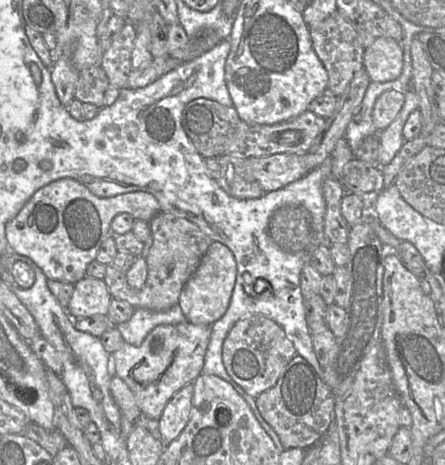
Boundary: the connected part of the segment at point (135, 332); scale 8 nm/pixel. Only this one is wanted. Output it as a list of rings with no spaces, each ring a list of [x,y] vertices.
[[[178,305],[166,311],[138,308],[134,310],[128,321],[115,325],[115,327],[127,344],[139,346],[155,327],[163,324],[175,325],[187,321]]]

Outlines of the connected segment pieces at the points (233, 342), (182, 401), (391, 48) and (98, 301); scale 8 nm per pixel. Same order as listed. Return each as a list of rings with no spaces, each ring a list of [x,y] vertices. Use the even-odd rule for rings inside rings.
[[[251,315],[236,322],[222,346],[222,360],[229,377],[255,398],[276,384],[284,367],[296,355],[295,346],[284,330],[261,315]]]
[[[193,386],[180,389],[167,403],[158,421],[160,441],[164,445],[175,440],[186,427],[192,406]]]
[[[378,38],[365,48],[362,68],[371,82],[388,82],[396,79],[403,67],[403,50],[392,38]]]
[[[85,277],[74,284],[66,311],[72,318],[107,316],[112,299],[103,279]]]

